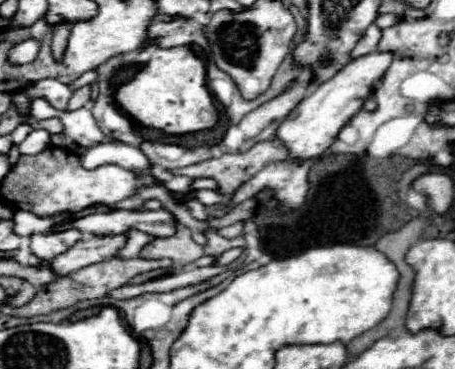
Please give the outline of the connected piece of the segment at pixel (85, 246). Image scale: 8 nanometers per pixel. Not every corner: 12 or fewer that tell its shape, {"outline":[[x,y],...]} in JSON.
{"outline":[[124,234],[78,240],[48,260],[52,274],[66,276],[108,260],[124,246]]}

